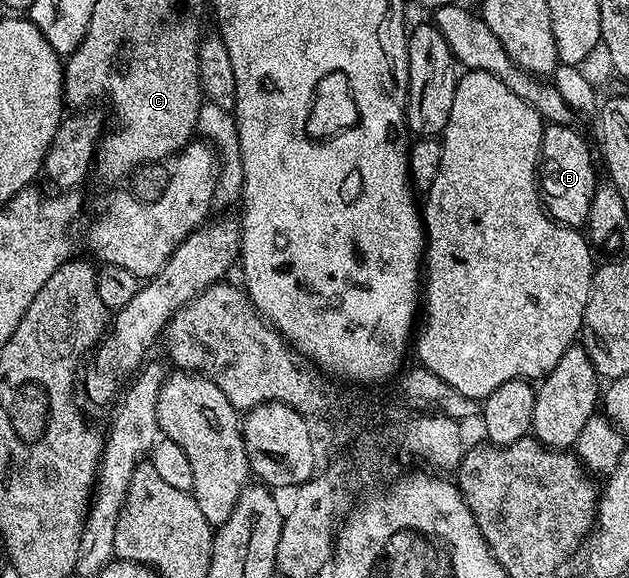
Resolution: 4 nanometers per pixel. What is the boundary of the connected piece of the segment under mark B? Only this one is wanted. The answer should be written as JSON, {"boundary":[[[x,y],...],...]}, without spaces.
{"boundary":[[[544,125],[537,185],[543,200],[543,209],[558,225],[583,228],[586,227],[589,208],[593,204],[597,177],[595,178],[595,162],[591,159],[591,150],[575,129],[574,125]]]}

